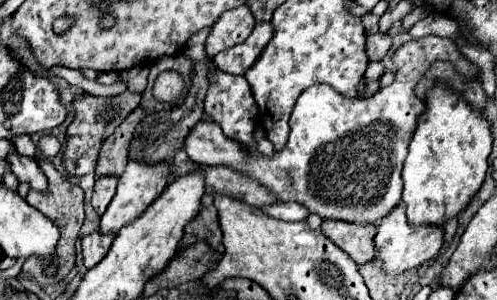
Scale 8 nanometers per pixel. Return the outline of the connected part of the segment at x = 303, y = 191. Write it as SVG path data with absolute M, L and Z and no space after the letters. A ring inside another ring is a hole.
M429 35L423 39L413 39L395 51L395 81L389 87L379 89L369 99L341 97L341 93L337 93L329 85L311 85L309 89L305 89L299 95L289 119L289 139L285 147L281 151L275 151L271 157L249 151L245 149L245 145L237 145L237 141L221 133L221 127L217 123L199 123L185 139L185 151L189 159L195 163L237 169L241 175L253 177L259 185L265 185L279 201L297 201L303 207L307 207L309 213L315 213L323 219L377 225L377 221L381 221L381 217L387 217L401 201L403 161L407 157L407 147L413 139L413 131L417 129L417 117L425 113L425 103L419 97L415 97L415 85L431 69L433 61L449 61L465 81L481 83L479 67L459 51L457 39Z

